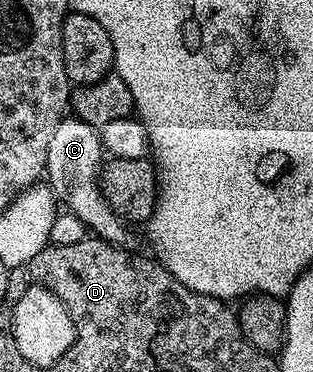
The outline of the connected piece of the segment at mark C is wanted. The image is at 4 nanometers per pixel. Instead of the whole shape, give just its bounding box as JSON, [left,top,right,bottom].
[44,115,129,246]

